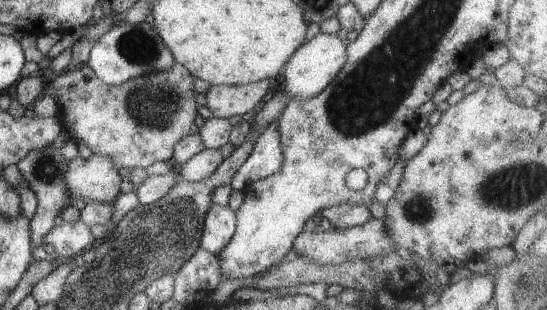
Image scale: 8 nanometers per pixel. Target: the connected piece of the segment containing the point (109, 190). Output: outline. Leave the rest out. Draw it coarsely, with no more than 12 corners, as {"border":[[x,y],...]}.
{"border":[[109,159],[68,162],[72,200],[113,204],[122,177]]}

